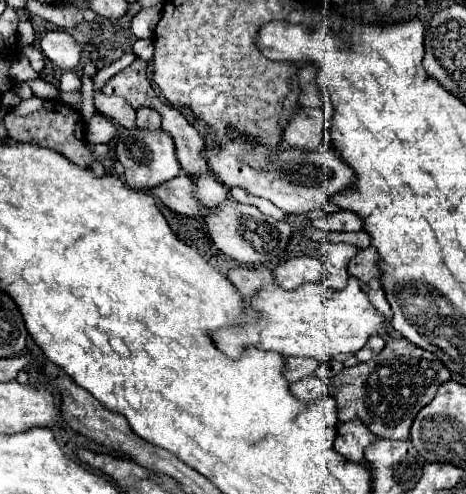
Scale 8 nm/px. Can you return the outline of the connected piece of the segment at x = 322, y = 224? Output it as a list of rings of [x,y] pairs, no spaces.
[[[336,211],[336,213],[324,215],[322,219],[316,219],[312,225],[318,229],[324,229],[324,231],[354,233],[354,231],[362,229],[362,219],[356,217],[356,213],[352,213],[352,211]]]

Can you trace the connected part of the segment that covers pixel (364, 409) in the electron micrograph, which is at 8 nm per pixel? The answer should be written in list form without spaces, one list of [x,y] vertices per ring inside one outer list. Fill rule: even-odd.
[[[394,339],[384,345],[378,357],[342,369],[326,385],[326,395],[336,399],[340,423],[360,419],[380,439],[408,441],[416,413],[434,399],[438,387],[448,379],[450,371],[436,355],[406,339]]]

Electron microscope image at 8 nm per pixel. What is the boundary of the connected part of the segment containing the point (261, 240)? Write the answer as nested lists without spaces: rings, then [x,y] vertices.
[[[232,197],[214,209],[204,207],[202,219],[208,225],[210,237],[214,239],[216,247],[222,253],[226,253],[226,255],[230,255],[236,261],[246,263],[246,265],[270,263],[270,261],[278,259],[280,255],[284,255],[290,233],[292,233],[292,227],[286,221],[276,221],[272,217],[266,217],[258,207],[238,203]]]

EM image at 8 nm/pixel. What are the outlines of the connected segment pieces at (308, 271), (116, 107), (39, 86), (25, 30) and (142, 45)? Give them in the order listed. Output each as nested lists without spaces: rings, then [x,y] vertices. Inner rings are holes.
[[[296,257],[274,269],[274,281],[282,289],[296,289],[304,281],[322,281],[322,263],[314,257]]]
[[[94,91],[94,107],[100,115],[120,123],[126,129],[132,129],[136,125],[136,111],[130,109],[124,97],[106,97],[100,91]]]
[[[42,79],[28,81],[28,85],[30,85],[30,89],[32,89],[38,97],[42,97],[42,99],[56,99],[56,97],[58,97],[58,89],[56,89],[54,85],[42,81]]]
[[[22,21],[18,25],[18,40],[22,44],[32,44],[35,40],[35,32],[30,21]]]
[[[138,39],[134,45],[132,45],[136,57],[144,59],[144,61],[150,61],[152,59],[152,53],[154,53],[154,45],[152,45],[152,39]]]

